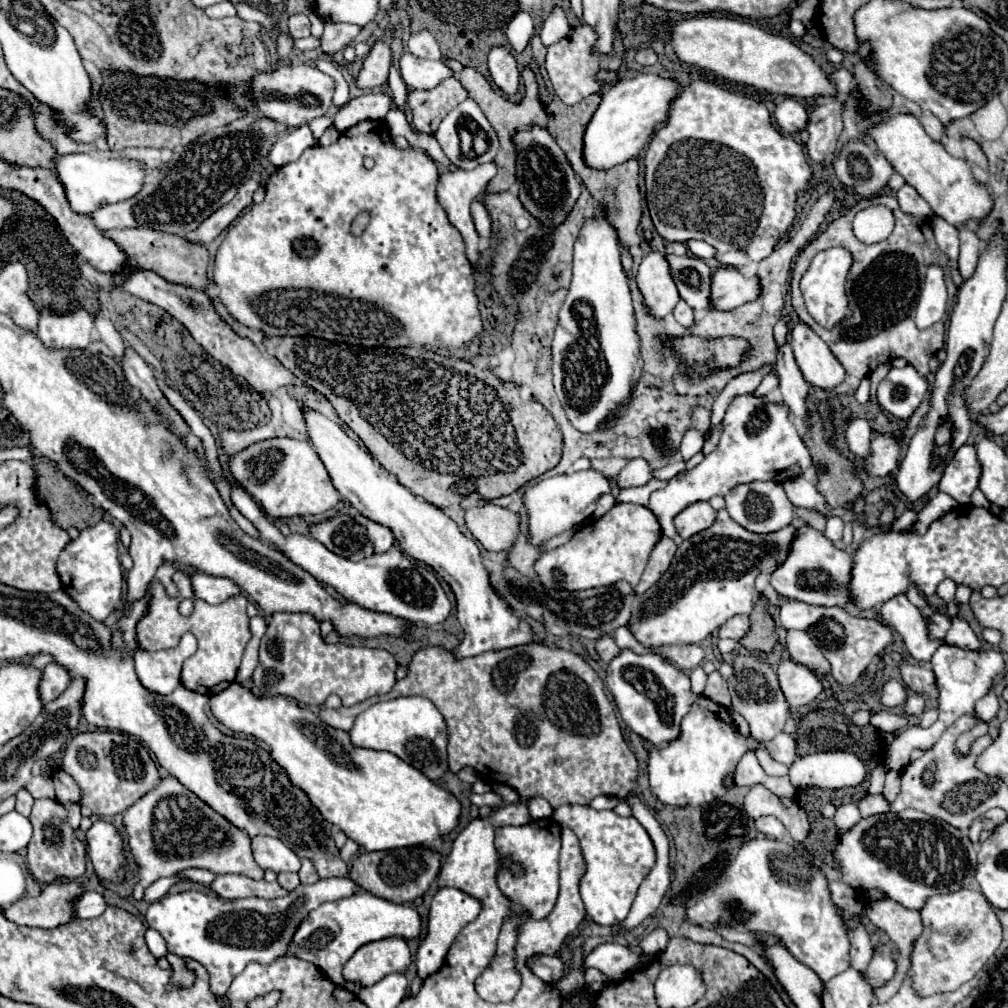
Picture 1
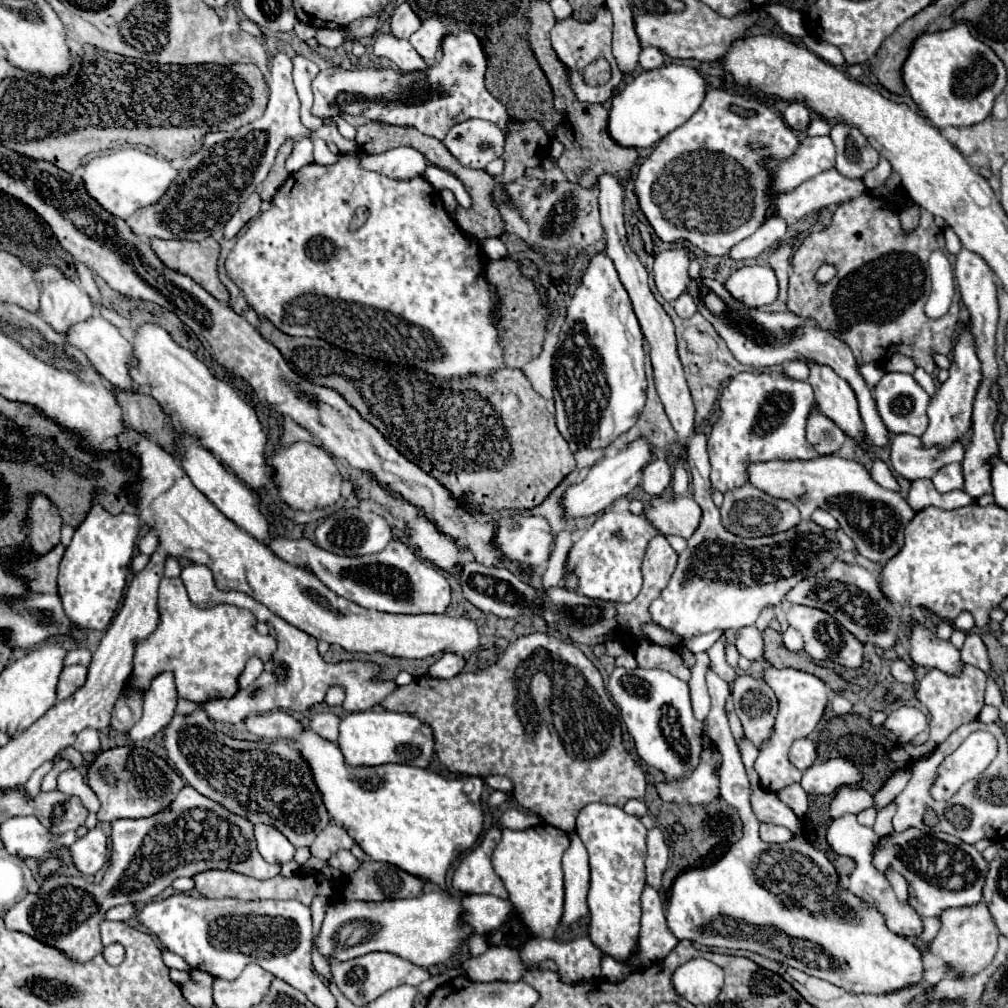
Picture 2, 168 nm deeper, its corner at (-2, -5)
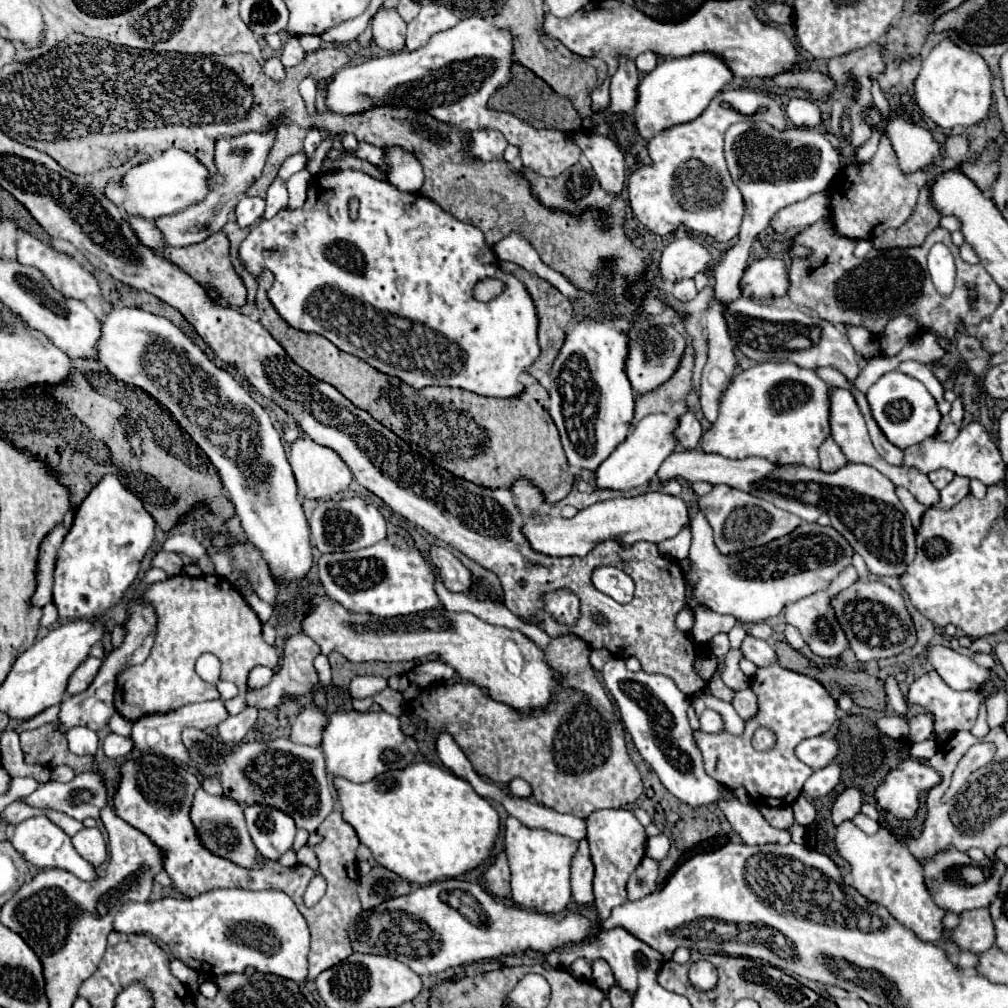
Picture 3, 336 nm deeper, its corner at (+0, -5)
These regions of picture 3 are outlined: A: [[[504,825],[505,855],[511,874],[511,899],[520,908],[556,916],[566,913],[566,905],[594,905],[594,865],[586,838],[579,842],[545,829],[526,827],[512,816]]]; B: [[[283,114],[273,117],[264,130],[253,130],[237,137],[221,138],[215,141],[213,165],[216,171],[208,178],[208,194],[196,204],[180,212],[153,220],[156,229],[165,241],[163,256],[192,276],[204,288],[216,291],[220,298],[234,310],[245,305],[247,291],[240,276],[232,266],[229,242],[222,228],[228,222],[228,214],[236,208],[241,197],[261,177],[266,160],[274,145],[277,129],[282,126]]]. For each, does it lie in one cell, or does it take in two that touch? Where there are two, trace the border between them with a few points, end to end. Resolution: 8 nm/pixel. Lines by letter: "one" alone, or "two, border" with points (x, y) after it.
A: two, border (579, 842), (570, 860), (569, 882), (571, 902)
B: two, border (221, 232), (213, 232), (201, 241), (193, 244), (165, 246)

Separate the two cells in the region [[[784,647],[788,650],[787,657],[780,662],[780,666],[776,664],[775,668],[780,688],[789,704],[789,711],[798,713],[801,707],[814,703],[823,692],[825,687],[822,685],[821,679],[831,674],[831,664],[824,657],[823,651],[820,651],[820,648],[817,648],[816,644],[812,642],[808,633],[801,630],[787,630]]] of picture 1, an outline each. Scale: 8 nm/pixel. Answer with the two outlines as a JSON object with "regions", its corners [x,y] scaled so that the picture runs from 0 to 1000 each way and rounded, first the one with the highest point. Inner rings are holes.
{"regions":[[[[781,625],[778,642],[782,645],[780,651],[783,654],[802,662],[814,674],[824,669],[824,659],[817,652],[816,646],[806,637],[802,628],[795,625]]],[[[782,652],[769,661],[772,676],[785,707],[792,707],[795,701],[805,699],[813,690],[818,682],[814,673],[802,662],[792,659]]]]}

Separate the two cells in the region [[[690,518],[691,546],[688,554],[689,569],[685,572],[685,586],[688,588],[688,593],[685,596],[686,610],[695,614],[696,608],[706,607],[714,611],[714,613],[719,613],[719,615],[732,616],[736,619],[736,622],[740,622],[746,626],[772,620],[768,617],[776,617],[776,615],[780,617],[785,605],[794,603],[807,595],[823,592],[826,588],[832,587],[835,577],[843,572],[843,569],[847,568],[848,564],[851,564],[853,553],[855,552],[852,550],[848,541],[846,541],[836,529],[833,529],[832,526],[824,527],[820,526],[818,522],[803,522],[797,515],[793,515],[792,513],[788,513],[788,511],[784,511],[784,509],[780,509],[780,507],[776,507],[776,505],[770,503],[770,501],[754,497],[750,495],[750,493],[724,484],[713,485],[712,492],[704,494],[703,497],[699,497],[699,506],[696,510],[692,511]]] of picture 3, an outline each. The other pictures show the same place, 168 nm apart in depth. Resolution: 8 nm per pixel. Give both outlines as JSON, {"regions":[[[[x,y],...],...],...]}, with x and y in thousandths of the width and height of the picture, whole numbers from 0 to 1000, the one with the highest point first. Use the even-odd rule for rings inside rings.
{"regions":[[[[718,480],[707,481],[706,488],[693,493],[692,504],[702,514],[707,526],[707,536],[711,545],[717,550],[731,549],[745,543],[760,541],[763,537],[782,531],[797,518],[791,511],[770,503],[764,497]]],[[[691,503],[687,507],[685,514],[684,564],[680,567],[680,581],[683,583],[680,591],[681,605],[689,609],[690,603],[700,602],[713,610],[726,611],[730,617],[740,621],[766,615],[762,612],[770,612],[770,610],[774,612],[779,600],[825,582],[828,572],[836,567],[841,560],[844,560],[848,548],[841,537],[825,522],[813,522],[812,518],[796,518],[782,531],[763,537],[760,541],[745,543],[731,549],[717,550],[710,543],[707,526],[699,509]]]]}

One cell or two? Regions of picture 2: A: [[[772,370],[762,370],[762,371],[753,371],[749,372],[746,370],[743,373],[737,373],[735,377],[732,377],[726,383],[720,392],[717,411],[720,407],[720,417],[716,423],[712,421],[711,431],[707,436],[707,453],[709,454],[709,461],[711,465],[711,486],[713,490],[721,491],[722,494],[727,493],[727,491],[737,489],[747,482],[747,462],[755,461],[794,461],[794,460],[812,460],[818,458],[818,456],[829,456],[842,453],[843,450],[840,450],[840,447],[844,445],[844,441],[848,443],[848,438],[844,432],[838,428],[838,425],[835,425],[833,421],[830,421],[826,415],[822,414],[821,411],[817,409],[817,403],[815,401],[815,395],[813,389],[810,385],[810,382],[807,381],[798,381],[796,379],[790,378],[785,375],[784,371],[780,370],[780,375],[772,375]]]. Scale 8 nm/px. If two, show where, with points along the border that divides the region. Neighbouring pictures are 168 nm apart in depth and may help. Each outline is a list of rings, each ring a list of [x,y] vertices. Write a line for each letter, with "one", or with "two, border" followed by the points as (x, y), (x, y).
A: two, border (816, 409), (809, 414), (806, 420), (805, 436), (806, 440), (819, 455)

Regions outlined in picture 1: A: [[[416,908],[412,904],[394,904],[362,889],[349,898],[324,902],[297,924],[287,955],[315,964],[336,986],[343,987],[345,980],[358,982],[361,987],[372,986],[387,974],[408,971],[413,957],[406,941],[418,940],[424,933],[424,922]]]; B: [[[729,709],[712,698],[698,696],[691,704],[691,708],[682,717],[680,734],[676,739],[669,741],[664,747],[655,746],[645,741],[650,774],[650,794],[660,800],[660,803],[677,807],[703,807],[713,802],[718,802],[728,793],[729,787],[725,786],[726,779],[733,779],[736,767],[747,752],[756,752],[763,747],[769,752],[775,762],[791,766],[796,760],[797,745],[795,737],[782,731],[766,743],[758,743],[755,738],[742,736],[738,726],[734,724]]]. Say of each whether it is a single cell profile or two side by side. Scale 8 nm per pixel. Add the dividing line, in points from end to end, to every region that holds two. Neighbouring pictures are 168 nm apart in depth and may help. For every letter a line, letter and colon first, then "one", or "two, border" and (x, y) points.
A: two, border (405, 941), (399, 935), (394, 935), (364, 943), (342, 967), (342, 975), (345, 979)
B: one

